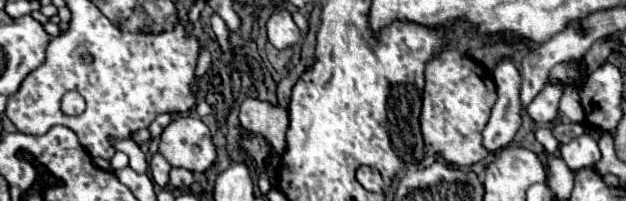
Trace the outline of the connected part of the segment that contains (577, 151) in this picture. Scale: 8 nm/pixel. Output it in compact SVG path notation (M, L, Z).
M589 134L577 136L569 144L561 146L561 158L567 158L567 166L573 172L593 166L599 160L599 154L599 146Z

